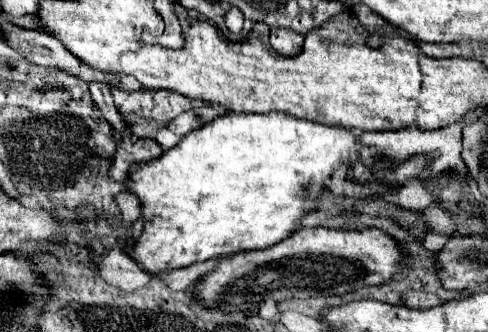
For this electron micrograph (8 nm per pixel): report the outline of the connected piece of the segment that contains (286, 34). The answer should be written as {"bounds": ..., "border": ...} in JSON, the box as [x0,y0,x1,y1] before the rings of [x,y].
{"bounds":[270,28,304,56],"border":[[[274,28],[270,30],[270,46],[284,56],[296,56],[302,52],[302,44],[304,44],[304,36],[300,36],[298,32],[286,30],[286,28]]]}

